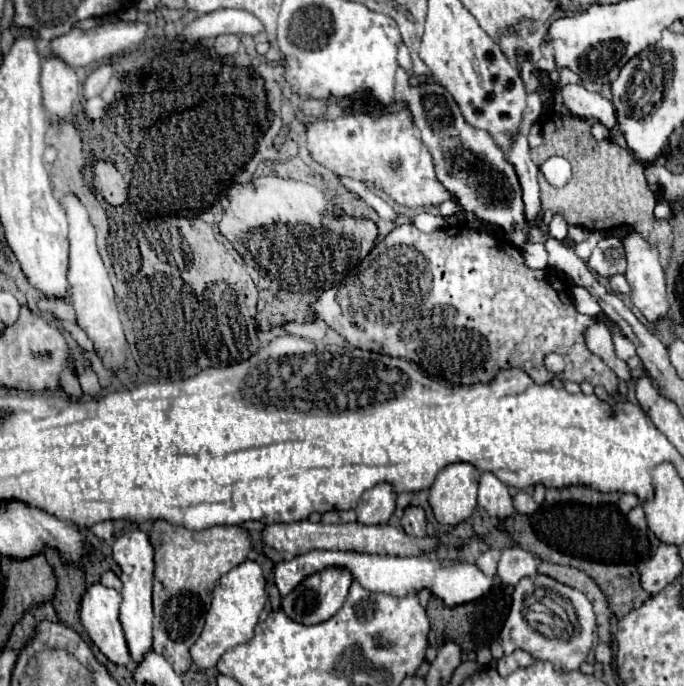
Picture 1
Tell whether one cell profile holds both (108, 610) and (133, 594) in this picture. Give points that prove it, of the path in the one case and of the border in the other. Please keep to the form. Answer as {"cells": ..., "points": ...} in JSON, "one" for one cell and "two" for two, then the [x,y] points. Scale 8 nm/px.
{"cells":"two","points":[[121,591],[123,600],[121,601],[119,607],[119,619],[120,624],[123,626],[124,636],[126,637],[128,650],[130,651],[132,666]]}

